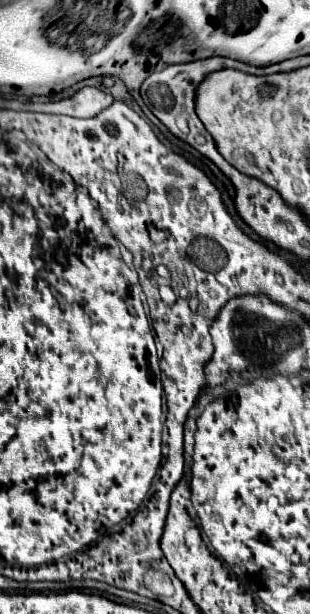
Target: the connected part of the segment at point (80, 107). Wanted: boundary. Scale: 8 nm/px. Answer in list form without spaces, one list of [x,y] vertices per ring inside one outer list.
[[[84,87],[78,93],[74,93],[70,99],[50,101],[50,113],[70,115],[70,117],[94,117],[112,103],[114,99],[108,93],[96,87]]]

